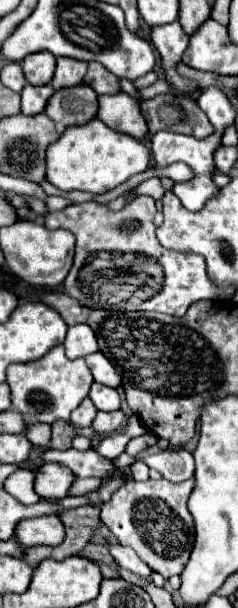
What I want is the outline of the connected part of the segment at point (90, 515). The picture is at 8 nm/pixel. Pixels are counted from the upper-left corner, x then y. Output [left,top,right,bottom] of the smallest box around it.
[26,506,100,566]

